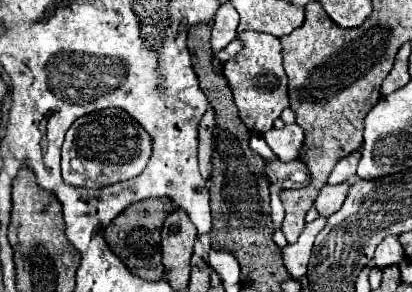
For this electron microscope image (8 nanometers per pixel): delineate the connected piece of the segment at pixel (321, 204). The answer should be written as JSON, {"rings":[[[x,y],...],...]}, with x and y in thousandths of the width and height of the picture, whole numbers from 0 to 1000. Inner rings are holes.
{"rings":[[[859,616],[850,623],[835,623],[835,630],[820,630],[820,637],[801,637],[791,630],[767,692],[762,692],[762,712],[772,719],[772,740],[786,740],[786,747],[801,747],[811,726],[820,726],[820,712],[830,705],[835,678],[840,678],[840,658],[850,644],[850,630],[859,630]]]}

